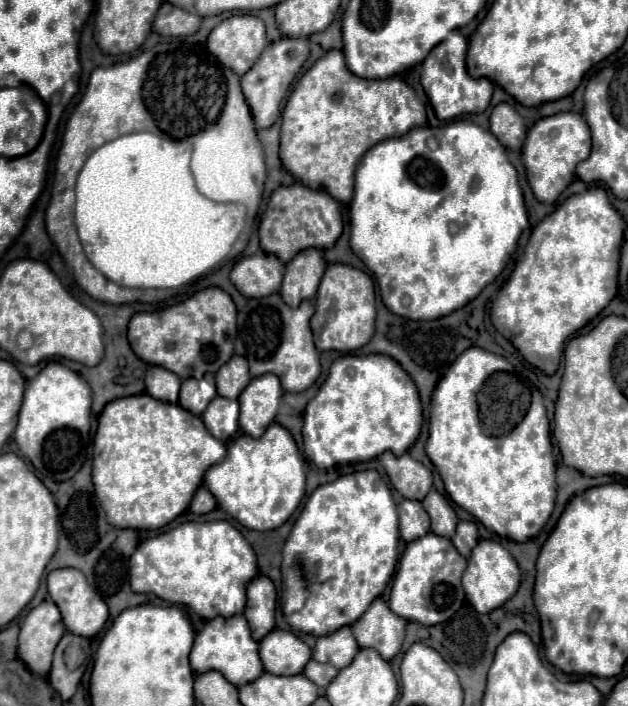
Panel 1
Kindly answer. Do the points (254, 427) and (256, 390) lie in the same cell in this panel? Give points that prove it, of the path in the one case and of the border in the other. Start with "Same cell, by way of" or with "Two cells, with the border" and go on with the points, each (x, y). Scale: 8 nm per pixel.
Same cell, by way of (247, 422), (248, 405)

